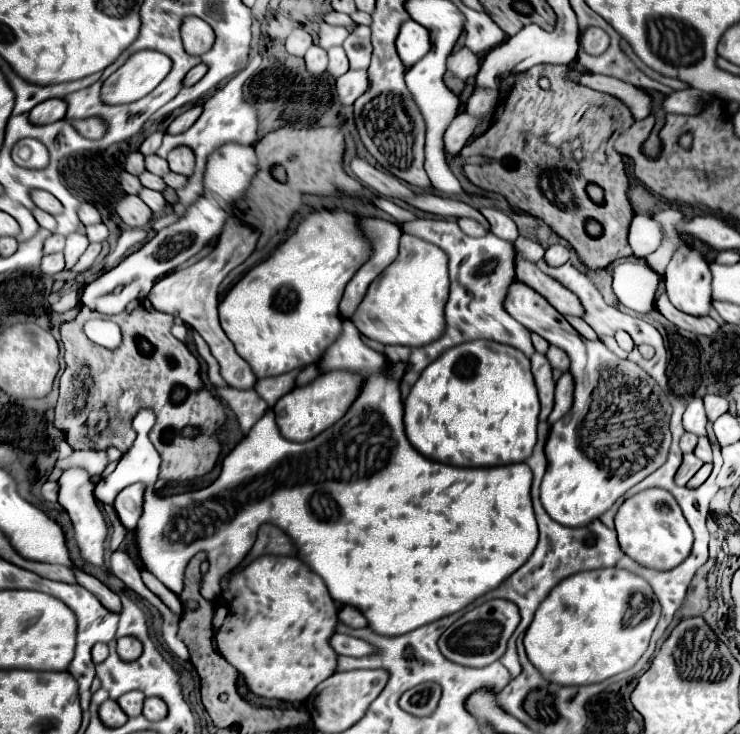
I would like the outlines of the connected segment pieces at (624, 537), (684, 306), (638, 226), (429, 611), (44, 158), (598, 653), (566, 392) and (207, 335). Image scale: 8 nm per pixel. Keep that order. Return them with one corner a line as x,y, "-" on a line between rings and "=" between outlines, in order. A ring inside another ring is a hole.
645,489
627,497
615,515
615,531
625,555
653,569
673,569
691,551
693,531
687,525
675,497
665,489
=
679,247
663,279
669,301
689,315
709,315
711,309
711,271
707,259
691,247
=
635,215
629,225
629,245
635,257
645,257
653,253
665,239
663,227
653,217
=
345,327
341,337
323,353
319,367
323,371
357,371
365,375
365,383
347,415
331,427
331,437
317,435
307,443
291,443
281,437
275,425
275,413
269,407
263,419
223,459
219,479
201,491
185,493
185,497
163,499
155,495
161,457
149,441
149,431
157,417
153,409
141,407
133,417
133,429
137,433
133,447
121,457
117,469
97,483
95,497
109,505
131,481
147,483
145,509
137,525
139,555
143,565
175,595
183,591
183,573
189,559
197,551
205,551
211,567
201,581
201,593
207,600
215,600
221,577
245,559
257,539
259,525
263,525
259,520
269,516
271,524
281,527
295,541
299,559
323,577
337,603
365,607
363,615
375,633
403,635
461,611
477,597
499,587
501,581
529,559
537,545
539,531
529,495
531,469
525,463
491,469
459,469
423,457
405,437
399,381
385,377
387,365
389,361
381,353
361,341
361,333
355,327
=
37,139
17,141
11,149
11,157
19,167
27,169
43,169
49,163
49,153
=
595,569
587,573
575,573
571,577
565,577
555,589
551,589
547,601
539,605
535,611
535,617
525,633
525,651
529,661
541,671
543,677
547,677
553,683
559,685
591,685
601,683
613,675
619,675
623,671
629,671
645,653
651,633
659,621
661,605
647,581
627,569
-
637,591
637,601
649,601
649,613
645,619
631,621
631,597
=
563,373
557,381
557,387
555,387
555,405
553,405
553,411
551,415
547,417
547,423
555,423
557,419
561,419
573,405
573,377
571,373
=
229,217
217,237
217,245
213,247
213,251
203,257
199,263
185,267
181,271
173,271
169,275
165,275
163,279
159,279
151,293
149,293
149,301
157,311
163,313
171,313
171,315
179,315
187,325
191,325
211,347
213,357
219,361
221,365
221,375
225,379
227,385
237,387
237,389
251,389
257,383
255,373
251,371
251,367
247,365
247,361
243,361
233,343
227,339
225,331
219,325
219,317
217,317
217,293
219,293
219,283
227,277
227,273
231,269
235,269
237,265
241,265
255,249
257,245
257,237
259,233
253,231
251,227
243,225
237,217

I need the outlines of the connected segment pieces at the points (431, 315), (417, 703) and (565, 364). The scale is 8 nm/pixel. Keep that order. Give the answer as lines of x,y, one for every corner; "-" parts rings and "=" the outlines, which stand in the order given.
401,233
399,257
383,269
383,273
369,285
363,301
353,313
351,321
357,329
383,345
419,347
437,341
445,329
445,303
449,297
447,255
429,241
419,241
409,233
=
421,683
403,695
399,705
411,715
425,717
435,711
439,699
441,699
441,687
437,683
=
551,345
549,351
547,351
547,359
549,359
549,363
551,363
553,369
559,369
559,371
567,371
569,369
569,357
559,347

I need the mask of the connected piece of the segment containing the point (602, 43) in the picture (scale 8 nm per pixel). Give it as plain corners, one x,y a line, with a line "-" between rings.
589,27
581,35
581,43
589,55
601,55
609,47
609,35
599,27

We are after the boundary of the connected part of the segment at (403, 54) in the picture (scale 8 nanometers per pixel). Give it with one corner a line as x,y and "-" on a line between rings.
413,19
401,25
401,33
397,37
397,51
405,69
413,67
421,57
425,57
425,53
429,53
430,49
429,31
423,29
423,25
415,23

